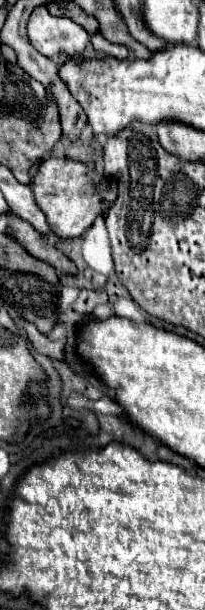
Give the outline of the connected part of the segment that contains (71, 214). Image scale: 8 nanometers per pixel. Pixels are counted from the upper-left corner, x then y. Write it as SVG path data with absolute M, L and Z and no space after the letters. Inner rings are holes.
M47 157L39 163L31 189L57 239L73 239L85 233L93 225L95 217L105 213L105 209L113 203L113 197L117 197L117 191L111 183L97 181L97 175L91 171L89 163L53 157Z

